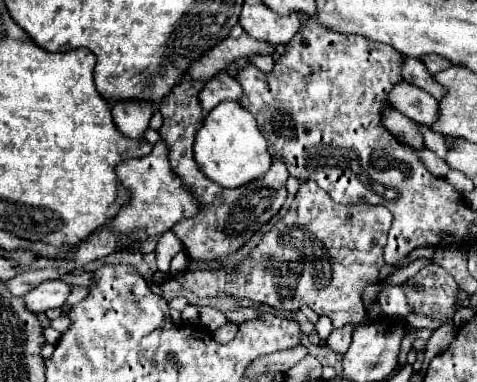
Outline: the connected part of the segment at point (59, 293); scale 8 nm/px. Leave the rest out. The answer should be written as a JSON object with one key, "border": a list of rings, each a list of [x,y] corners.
{"border":[[[48,280],[36,286],[32,292],[28,292],[24,300],[30,312],[40,314],[50,308],[62,308],[68,294],[70,294],[70,284],[66,284],[64,280]]]}

